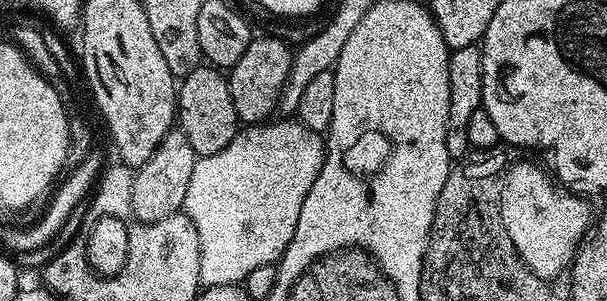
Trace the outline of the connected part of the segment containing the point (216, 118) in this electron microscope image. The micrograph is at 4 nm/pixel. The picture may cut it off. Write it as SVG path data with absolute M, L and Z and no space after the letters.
M201 63L189 76L182 78L177 89L177 125L185 135L189 135L189 143L199 157L213 155L221 151L221 147L229 147L241 128L241 122L233 107L228 78L218 68Z

